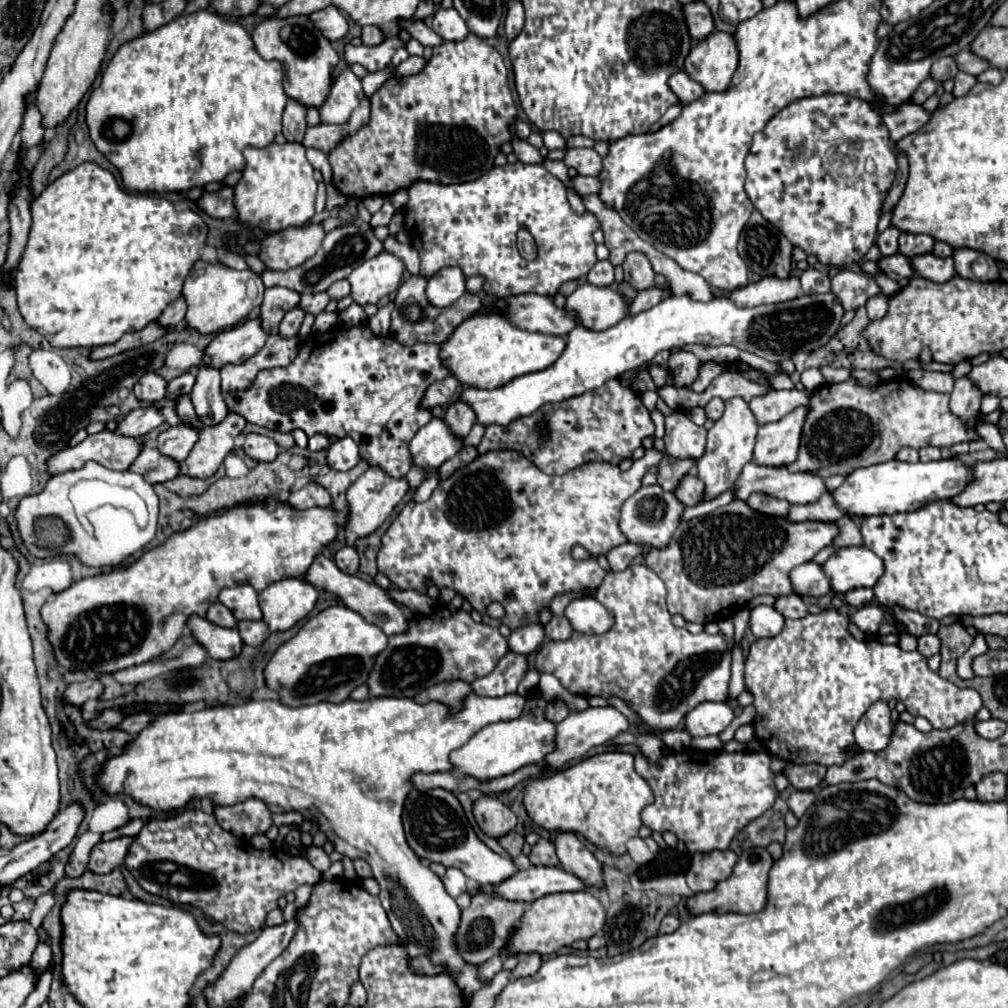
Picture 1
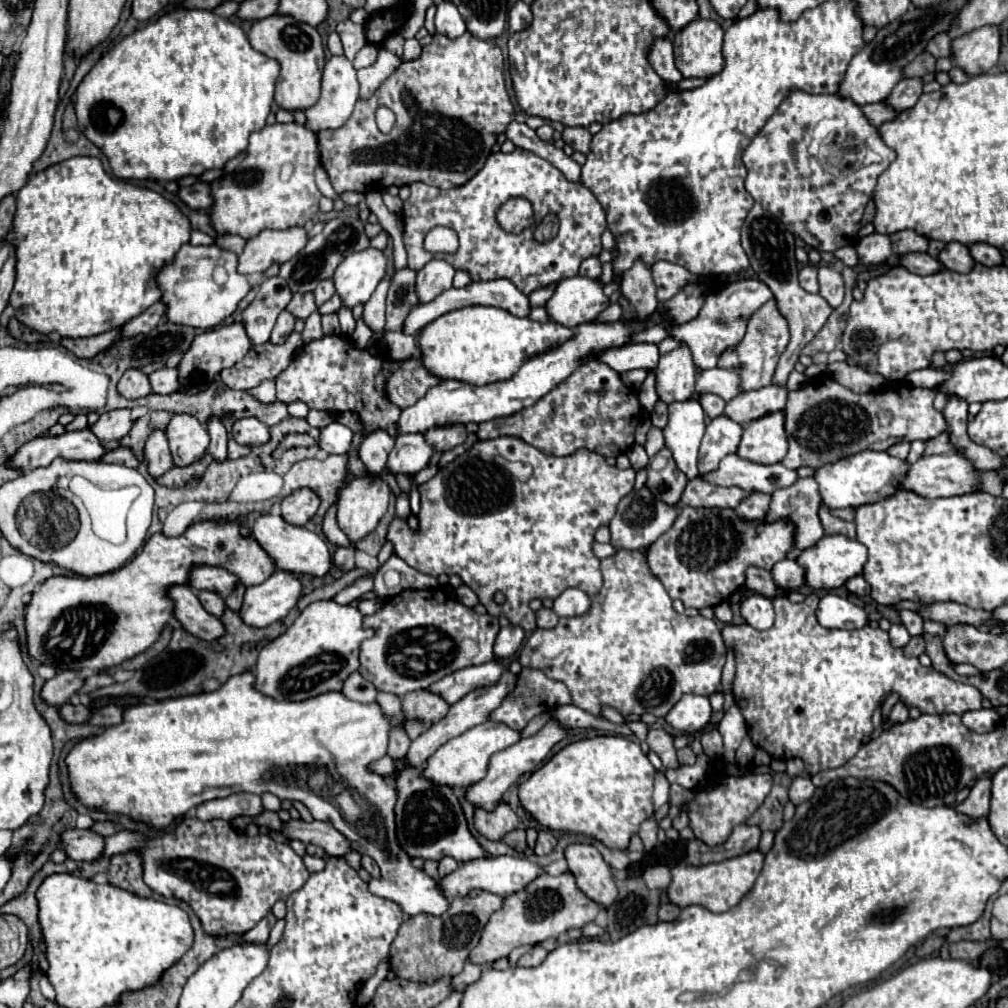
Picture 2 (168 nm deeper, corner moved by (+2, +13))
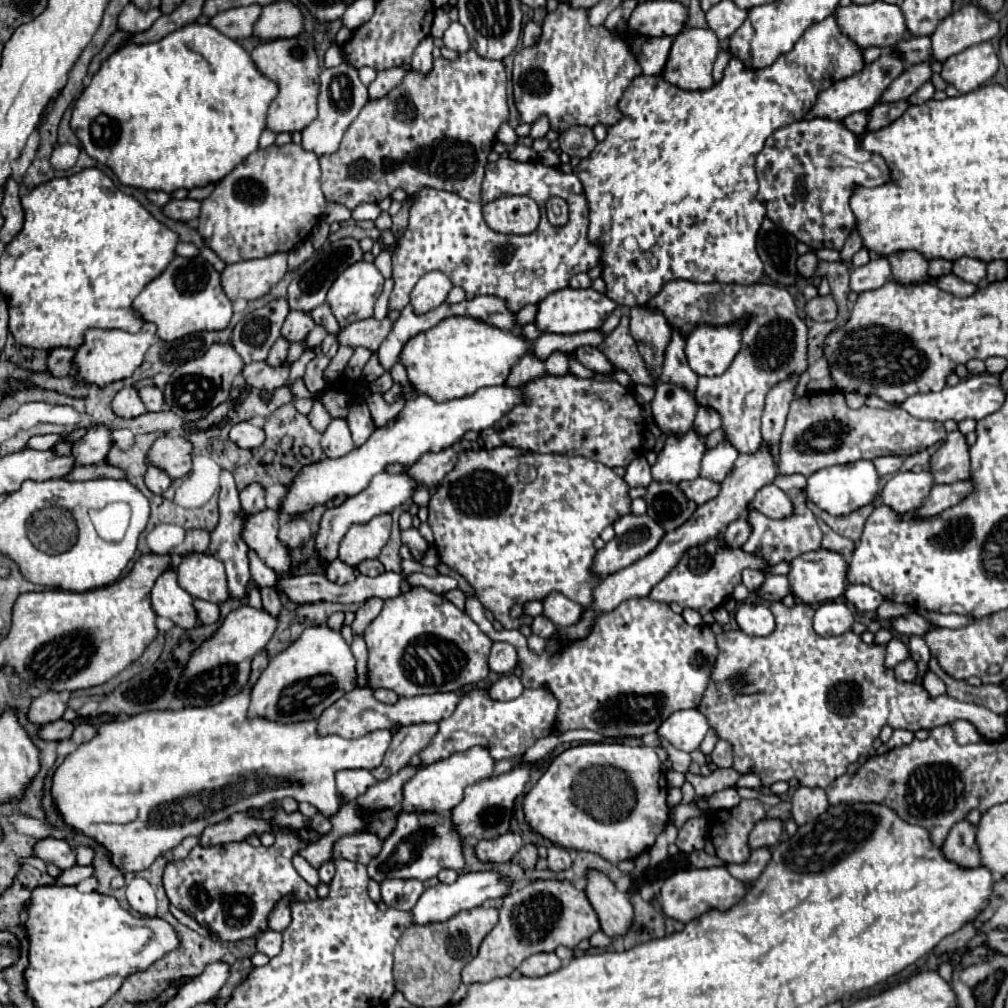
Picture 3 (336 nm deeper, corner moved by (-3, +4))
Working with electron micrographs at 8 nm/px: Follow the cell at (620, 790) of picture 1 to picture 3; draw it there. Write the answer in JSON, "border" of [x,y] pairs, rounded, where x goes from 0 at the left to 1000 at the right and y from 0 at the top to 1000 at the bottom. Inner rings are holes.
{"border":[[[601,736],[575,738],[560,744],[550,752],[550,756],[532,776],[532,780],[520,790],[520,808],[528,823],[538,827],[546,835],[565,843],[591,845],[603,855],[613,857],[617,853],[627,853],[649,839],[651,829],[661,821],[665,808],[661,788],[661,768],[649,742],[637,738],[625,740]]]}

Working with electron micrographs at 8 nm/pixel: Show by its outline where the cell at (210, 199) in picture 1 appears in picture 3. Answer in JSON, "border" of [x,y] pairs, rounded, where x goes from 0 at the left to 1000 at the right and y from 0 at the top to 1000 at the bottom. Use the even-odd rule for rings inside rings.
{"border":[[[169,198],[163,206],[161,206],[163,214],[171,216],[171,218],[179,218],[179,220],[188,220],[192,216],[196,216],[198,212],[198,200],[194,198]]]}

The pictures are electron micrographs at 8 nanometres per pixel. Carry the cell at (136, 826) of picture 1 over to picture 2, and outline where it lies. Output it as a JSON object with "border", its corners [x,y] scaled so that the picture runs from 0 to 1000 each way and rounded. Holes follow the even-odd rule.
{"border":[[[98,814],[98,816],[94,816],[90,822],[92,822],[94,826],[98,826],[98,828],[102,828],[102,830],[108,830],[108,828],[114,828],[116,818],[114,818],[112,814]]]}

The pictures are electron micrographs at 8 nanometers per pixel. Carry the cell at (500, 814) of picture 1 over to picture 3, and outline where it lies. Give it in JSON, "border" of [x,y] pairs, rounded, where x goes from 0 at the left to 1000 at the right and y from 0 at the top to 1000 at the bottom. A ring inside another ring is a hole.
{"border":[[[504,825],[492,833],[478,833],[472,839],[472,849],[478,855],[506,855],[512,845],[518,841],[516,827]]]}

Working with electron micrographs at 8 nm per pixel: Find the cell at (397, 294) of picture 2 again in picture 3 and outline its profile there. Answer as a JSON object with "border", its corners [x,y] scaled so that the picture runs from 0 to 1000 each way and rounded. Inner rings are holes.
{"border":[[[361,315],[361,317],[355,317],[353,321],[341,323],[333,331],[333,337],[335,337],[337,343],[347,343],[347,345],[361,343],[361,345],[373,349],[387,327],[389,327],[389,317],[387,315],[383,315],[383,317]]]}

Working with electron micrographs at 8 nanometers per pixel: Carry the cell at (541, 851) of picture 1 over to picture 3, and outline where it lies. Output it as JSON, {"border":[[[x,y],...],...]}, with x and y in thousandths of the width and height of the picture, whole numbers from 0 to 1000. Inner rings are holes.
{"border":[[[556,839],[544,841],[544,861],[548,865],[558,865],[558,863],[563,863],[565,859],[567,859],[567,849],[562,841],[556,841]]]}

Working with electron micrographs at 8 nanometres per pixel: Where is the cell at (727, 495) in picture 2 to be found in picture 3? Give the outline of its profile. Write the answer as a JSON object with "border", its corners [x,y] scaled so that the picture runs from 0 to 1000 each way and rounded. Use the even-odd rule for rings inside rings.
{"border":[[[760,480],[758,484],[754,484],[752,490],[748,492],[748,496],[744,498],[744,504],[750,504],[752,508],[756,508],[768,516],[782,514],[788,508],[786,496],[768,480]]]}

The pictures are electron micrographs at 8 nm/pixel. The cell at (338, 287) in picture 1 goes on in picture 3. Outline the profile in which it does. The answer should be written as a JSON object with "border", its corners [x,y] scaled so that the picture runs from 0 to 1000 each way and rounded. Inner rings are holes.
{"border":[[[319,302],[319,304],[312,306],[308,312],[310,312],[310,317],[313,321],[319,321],[325,331],[333,331],[337,327],[337,323],[335,323],[335,319],[333,319],[333,315],[331,315],[331,312],[329,312],[325,302]]]}

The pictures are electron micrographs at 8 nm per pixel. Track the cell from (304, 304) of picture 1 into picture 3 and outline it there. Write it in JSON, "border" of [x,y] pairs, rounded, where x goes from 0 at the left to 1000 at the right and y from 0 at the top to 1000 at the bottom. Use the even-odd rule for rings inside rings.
{"border":[[[290,308],[282,317],[280,335],[284,335],[286,339],[300,339],[310,325],[312,325],[312,317],[306,312]]]}

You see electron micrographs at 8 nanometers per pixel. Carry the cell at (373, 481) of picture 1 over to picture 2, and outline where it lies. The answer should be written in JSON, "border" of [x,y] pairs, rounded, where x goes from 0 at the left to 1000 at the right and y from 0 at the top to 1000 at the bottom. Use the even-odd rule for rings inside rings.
{"border":[[[370,469],[360,475],[348,475],[334,497],[334,519],[338,527],[352,539],[368,529],[386,501],[386,481]]]}

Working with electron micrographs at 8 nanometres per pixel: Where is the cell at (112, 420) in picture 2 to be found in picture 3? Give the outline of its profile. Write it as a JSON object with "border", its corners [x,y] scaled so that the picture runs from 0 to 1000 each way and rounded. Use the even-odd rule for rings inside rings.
{"border":[[[105,423],[89,425],[79,437],[71,440],[71,452],[75,452],[75,462],[101,460],[109,442],[109,427]]]}

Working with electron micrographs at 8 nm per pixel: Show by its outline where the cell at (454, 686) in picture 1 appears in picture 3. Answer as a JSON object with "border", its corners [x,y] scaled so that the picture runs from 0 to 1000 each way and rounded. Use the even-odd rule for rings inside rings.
{"border":[[[409,718],[409,720],[397,722],[391,728],[389,738],[387,738],[379,758],[375,762],[367,764],[369,770],[377,776],[377,774],[383,774],[385,770],[397,766],[397,762],[403,762],[407,752],[427,738],[433,724],[435,724],[433,718]]]}

